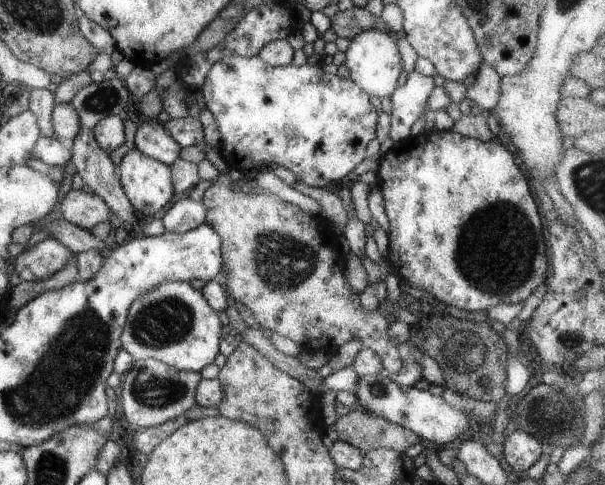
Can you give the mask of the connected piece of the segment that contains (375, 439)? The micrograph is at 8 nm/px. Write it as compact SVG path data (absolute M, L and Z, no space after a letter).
M356 406L349 414L338 418L332 427L339 441L358 448L363 454L378 448L405 453L410 446L423 443L414 432Z

